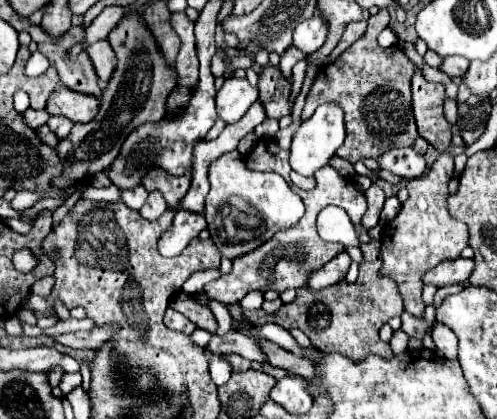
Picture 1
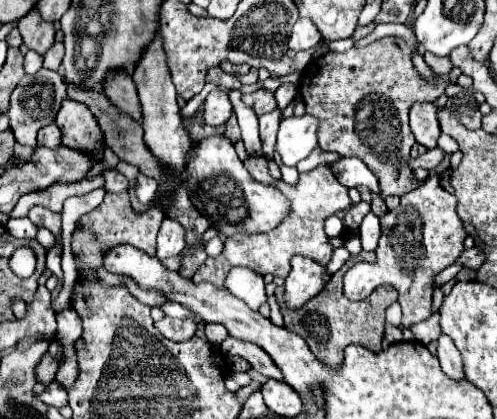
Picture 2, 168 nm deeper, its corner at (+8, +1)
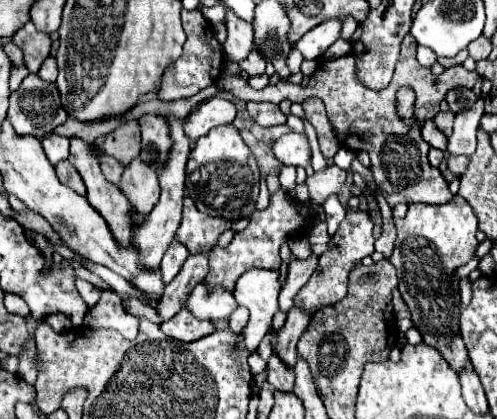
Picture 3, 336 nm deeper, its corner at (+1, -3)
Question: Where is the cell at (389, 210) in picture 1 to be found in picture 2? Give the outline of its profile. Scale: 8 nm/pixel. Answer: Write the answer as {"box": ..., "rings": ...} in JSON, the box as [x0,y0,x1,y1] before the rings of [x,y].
{"box":[330,157,380,193],"rings":[[[342,157],[340,161],[332,163],[330,167],[332,167],[336,179],[344,187],[366,187],[374,193],[380,193],[376,175],[358,157]]]}

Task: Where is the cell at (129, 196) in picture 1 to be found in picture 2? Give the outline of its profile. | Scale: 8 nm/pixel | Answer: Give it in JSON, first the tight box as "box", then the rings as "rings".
{"box":[104,169,128,193],"rings":[[[108,169],[108,171],[104,173],[104,179],[106,179],[104,189],[106,189],[108,193],[128,191],[128,179],[126,179],[122,173],[118,173],[116,169]]]}

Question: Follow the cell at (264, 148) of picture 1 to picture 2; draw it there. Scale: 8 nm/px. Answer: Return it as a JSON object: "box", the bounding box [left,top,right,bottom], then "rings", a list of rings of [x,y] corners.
{"box":[194,157,352,287],"rings":[[[250,157],[244,161],[246,169],[250,175],[270,187],[276,187],[288,201],[290,201],[290,213],[284,217],[284,221],[266,233],[236,233],[226,239],[224,251],[218,257],[208,257],[198,271],[194,273],[194,279],[200,281],[210,281],[216,287],[224,287],[224,279],[228,271],[236,265],[252,267],[256,273],[266,275],[272,273],[274,277],[286,277],[290,271],[290,257],[292,255],[304,255],[320,265],[328,265],[330,255],[332,255],[332,245],[328,243],[328,237],[324,233],[324,219],[328,215],[334,215],[338,211],[350,209],[352,201],[348,197],[348,189],[338,183],[334,173],[330,171],[328,165],[320,165],[308,173],[300,173],[300,179],[296,185],[288,185],[284,181],[274,181],[268,173],[268,161],[264,157]]]}

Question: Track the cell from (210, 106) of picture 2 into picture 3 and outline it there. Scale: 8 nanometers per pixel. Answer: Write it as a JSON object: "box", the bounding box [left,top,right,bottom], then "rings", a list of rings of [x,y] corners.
{"box":[187,97,235,141],"rings":[[[211,97],[209,101],[201,103],[195,111],[187,115],[187,137],[191,141],[197,141],[199,137],[207,135],[209,129],[219,125],[229,125],[235,119],[235,105],[221,97]]]}

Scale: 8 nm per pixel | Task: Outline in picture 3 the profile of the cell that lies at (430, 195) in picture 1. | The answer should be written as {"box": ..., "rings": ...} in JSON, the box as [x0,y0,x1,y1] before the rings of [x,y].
{"box":[389,195,477,371],"rings":[[[455,195],[445,205],[411,203],[403,219],[393,219],[397,229],[395,249],[389,257],[397,269],[399,291],[409,305],[413,321],[423,335],[423,343],[437,349],[451,369],[461,371],[467,363],[467,349],[459,337],[459,281],[453,279],[457,267],[465,265],[477,247],[477,219],[471,205]]]}

